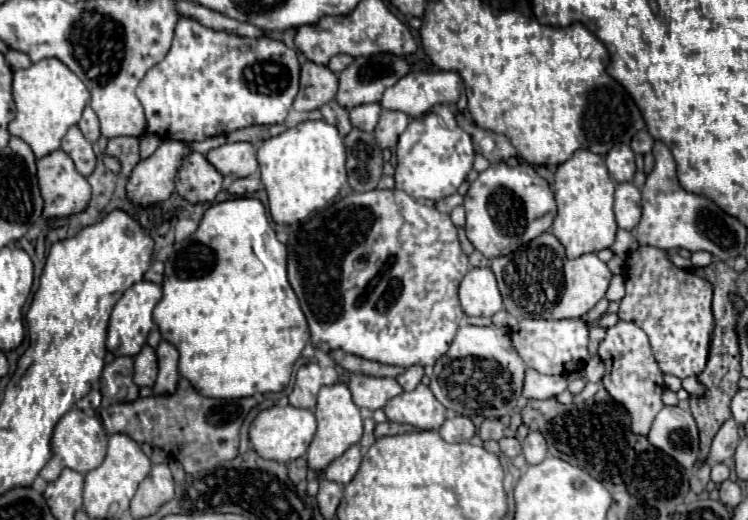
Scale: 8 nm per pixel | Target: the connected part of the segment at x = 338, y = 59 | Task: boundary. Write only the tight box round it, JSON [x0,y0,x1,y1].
[328,55,354,73]

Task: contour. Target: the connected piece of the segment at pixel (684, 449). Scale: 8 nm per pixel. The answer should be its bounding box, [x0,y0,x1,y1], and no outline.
[648,407,700,469]

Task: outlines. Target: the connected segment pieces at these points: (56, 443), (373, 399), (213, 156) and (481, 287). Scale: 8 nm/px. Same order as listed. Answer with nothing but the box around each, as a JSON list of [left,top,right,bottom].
[[40,409,106,483],[348,373,402,411],[206,143,258,179],[460,267,504,317]]

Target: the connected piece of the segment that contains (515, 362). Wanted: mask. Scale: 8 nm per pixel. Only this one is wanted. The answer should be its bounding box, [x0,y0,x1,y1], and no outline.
[430,325,526,419]

